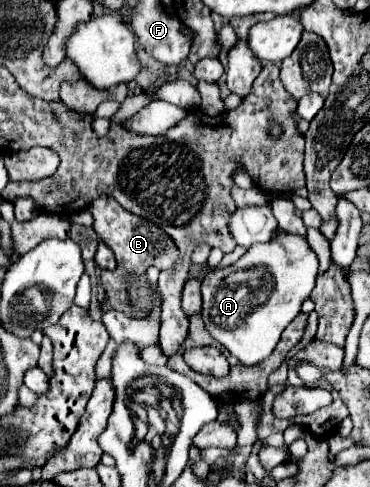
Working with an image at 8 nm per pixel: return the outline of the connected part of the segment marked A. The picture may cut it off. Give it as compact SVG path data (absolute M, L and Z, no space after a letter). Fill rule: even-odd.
M276 230L276 236L272 240L264 244L252 244L250 250L236 264L204 276L202 280L204 324L212 334L212 338L218 340L222 346L226 346L230 354L234 354L240 362L244 362L246 366L258 364L272 354L284 328L298 316L302 302L310 296L314 288L316 276L318 276L318 256L310 248L308 240L292 232Z

